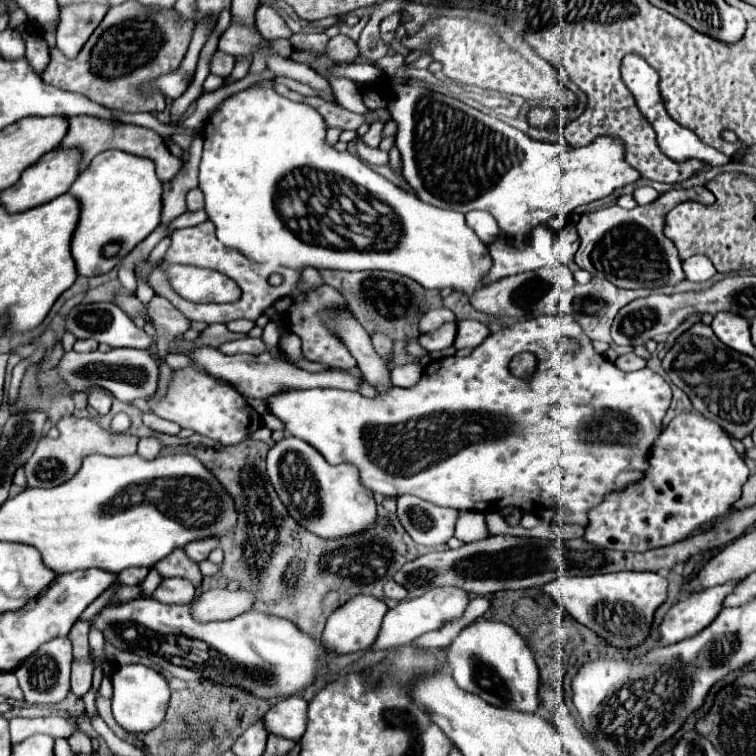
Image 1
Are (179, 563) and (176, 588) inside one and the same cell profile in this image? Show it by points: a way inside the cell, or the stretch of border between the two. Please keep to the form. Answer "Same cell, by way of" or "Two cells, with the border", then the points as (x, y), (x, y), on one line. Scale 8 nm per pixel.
Two cells, with the border (163, 578), (179, 577), (188, 579), (188, 581), (191, 581), (191, 584), (194, 584), (196, 588)

